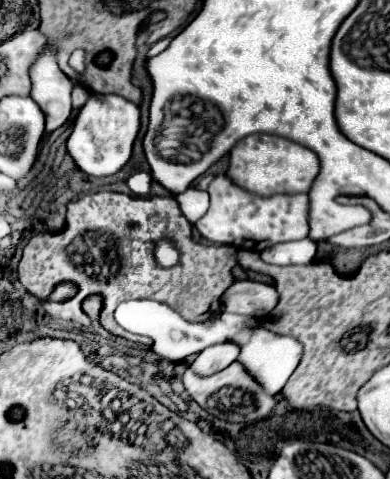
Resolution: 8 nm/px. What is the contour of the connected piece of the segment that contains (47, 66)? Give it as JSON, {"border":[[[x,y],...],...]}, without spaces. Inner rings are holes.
{"border":[[[49,46],[35,64],[37,66],[31,68],[31,98],[45,114],[45,132],[53,132],[61,128],[71,116],[73,84],[59,70],[55,52]]]}

